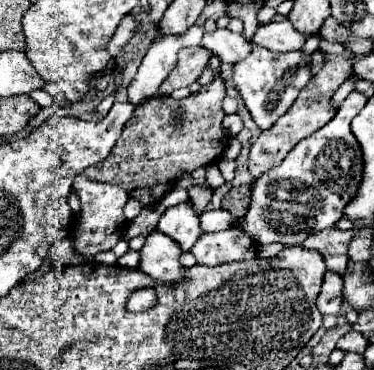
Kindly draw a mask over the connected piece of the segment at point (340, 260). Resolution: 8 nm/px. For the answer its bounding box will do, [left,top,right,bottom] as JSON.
[301,228,355,276]

